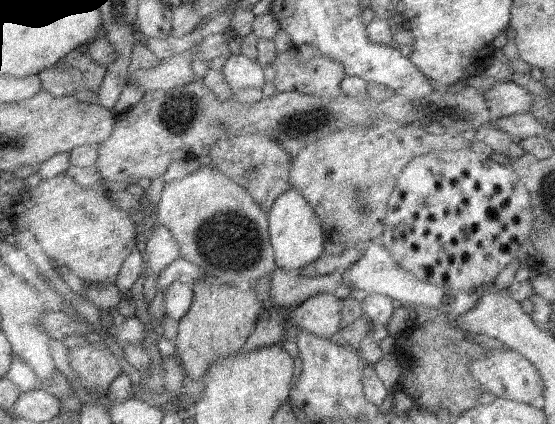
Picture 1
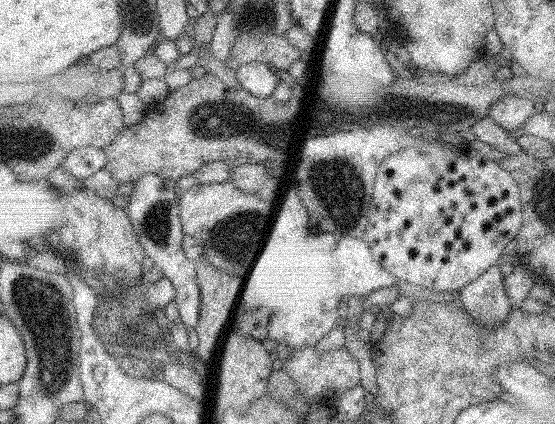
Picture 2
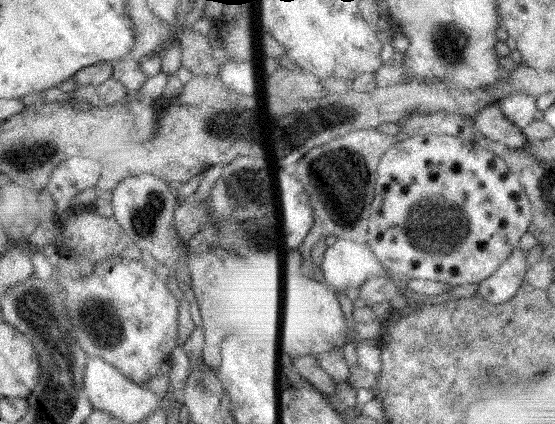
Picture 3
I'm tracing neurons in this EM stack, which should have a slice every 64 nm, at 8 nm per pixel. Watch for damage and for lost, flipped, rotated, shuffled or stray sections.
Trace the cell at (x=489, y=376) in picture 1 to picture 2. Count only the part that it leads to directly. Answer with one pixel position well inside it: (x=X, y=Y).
(x=523, y=381)

